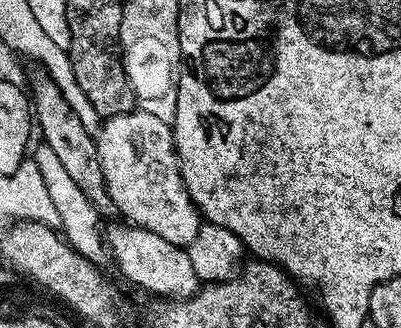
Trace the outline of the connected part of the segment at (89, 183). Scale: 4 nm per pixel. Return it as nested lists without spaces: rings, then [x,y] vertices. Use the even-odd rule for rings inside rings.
[[[40,66],[34,67],[34,69],[29,76],[27,92],[31,97],[31,112],[35,117],[35,124],[39,132],[41,128],[42,138],[40,139],[60,159],[68,176],[72,177],[72,181],[79,186],[79,190],[83,190],[99,213],[112,213],[114,206],[103,182],[103,168],[99,166],[99,152],[94,133],[89,132],[87,126],[83,126],[79,114],[75,114],[75,110],[71,110],[71,106],[67,106],[67,98],[63,98],[59,86],[55,86],[49,73]]]

